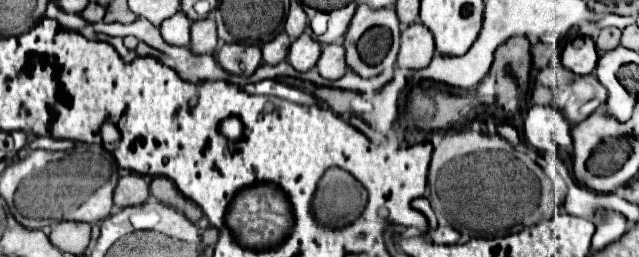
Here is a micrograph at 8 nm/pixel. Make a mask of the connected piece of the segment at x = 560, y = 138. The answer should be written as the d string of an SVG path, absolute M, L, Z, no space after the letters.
M531 106L525 120L525 140L537 150L571 150L569 122L555 106Z

